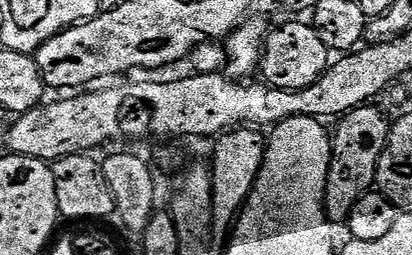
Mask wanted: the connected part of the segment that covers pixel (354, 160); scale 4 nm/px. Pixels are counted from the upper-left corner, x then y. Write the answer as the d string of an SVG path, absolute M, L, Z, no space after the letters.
M361 106L343 113L340 129L332 140L332 161L328 164L328 183L324 186L322 199L327 219L333 225L343 225L351 216L358 201L373 191L376 184L376 168L388 145L390 120L373 106Z

